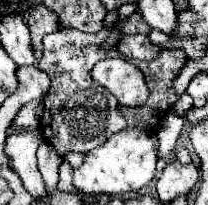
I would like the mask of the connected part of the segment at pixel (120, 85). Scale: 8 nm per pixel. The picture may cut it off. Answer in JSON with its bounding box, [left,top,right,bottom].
[92,57,148,107]

